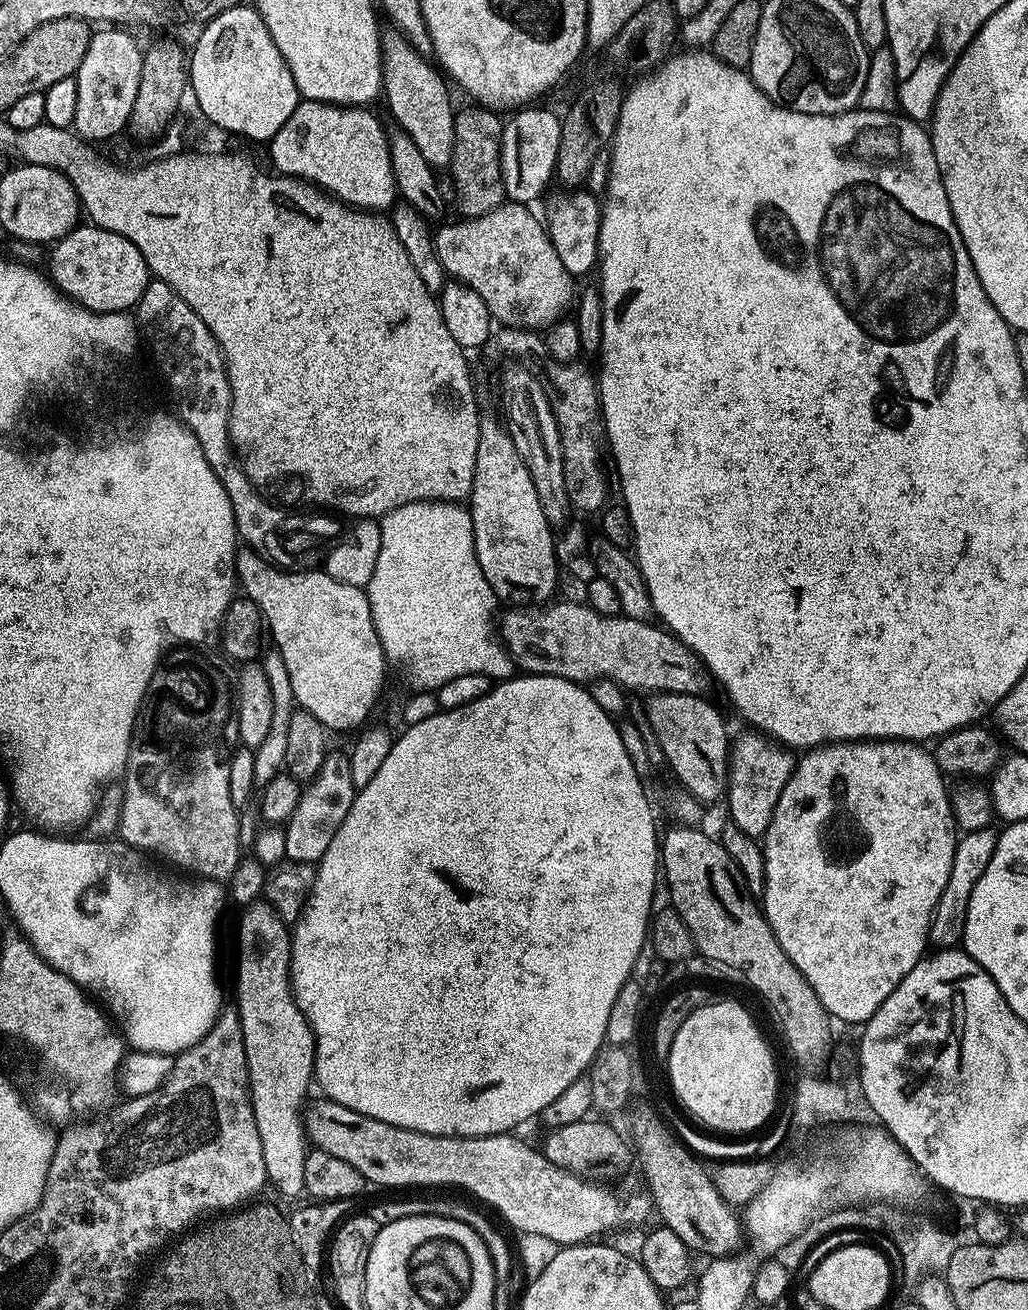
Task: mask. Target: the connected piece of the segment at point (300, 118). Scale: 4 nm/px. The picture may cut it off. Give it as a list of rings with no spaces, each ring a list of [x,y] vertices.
[[[301,99],[294,114],[286,118],[286,126],[272,136],[271,167],[285,176],[299,176],[353,208],[391,209],[396,183],[392,177],[386,131],[375,114],[367,111],[370,110],[364,106],[323,104],[321,100]]]

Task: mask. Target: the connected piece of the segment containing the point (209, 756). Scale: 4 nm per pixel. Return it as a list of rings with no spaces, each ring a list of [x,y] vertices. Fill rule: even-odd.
[[[148,744],[141,750],[140,756],[133,755],[129,759],[126,779],[123,781],[124,805],[120,808],[119,839],[149,853],[161,852],[169,860],[169,865],[177,864],[172,866],[187,870],[197,877],[217,882],[227,881],[242,857],[240,816],[237,805],[230,798],[230,766],[227,762],[222,763],[222,760],[220,764],[220,756],[216,752],[196,752],[188,764],[184,781],[181,784],[171,784],[164,777],[163,752],[162,745]]]

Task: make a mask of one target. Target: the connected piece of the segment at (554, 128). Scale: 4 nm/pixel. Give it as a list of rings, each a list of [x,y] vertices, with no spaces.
[[[524,106],[513,111],[500,129],[500,181],[504,183],[504,195],[513,204],[531,205],[545,193],[544,186],[553,181],[560,145],[559,115],[547,112],[540,106]]]

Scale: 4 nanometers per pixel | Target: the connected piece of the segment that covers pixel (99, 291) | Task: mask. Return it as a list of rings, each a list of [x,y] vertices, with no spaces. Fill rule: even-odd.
[[[77,226],[70,234],[55,241],[50,252],[52,283],[83,308],[95,312],[128,312],[128,304],[139,305],[149,282],[146,258],[142,258],[138,246],[122,238],[122,234],[95,226],[84,227]]]

